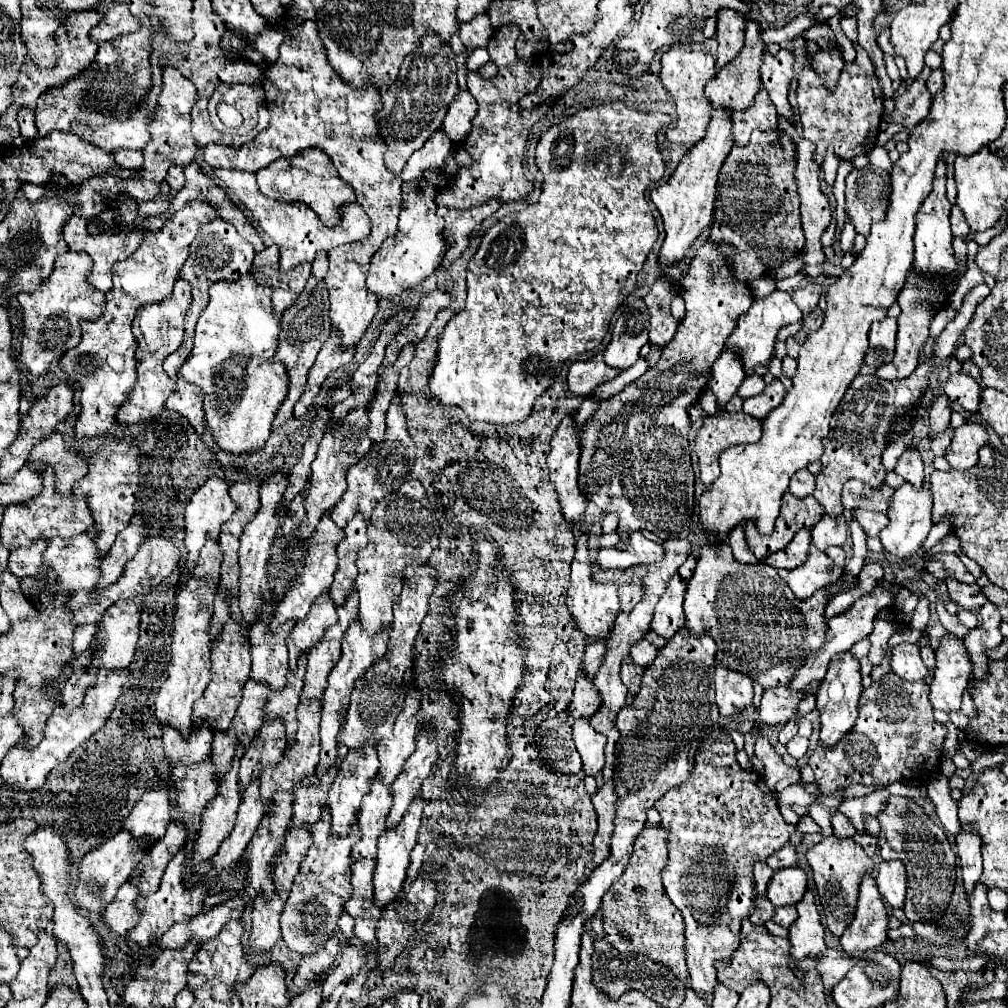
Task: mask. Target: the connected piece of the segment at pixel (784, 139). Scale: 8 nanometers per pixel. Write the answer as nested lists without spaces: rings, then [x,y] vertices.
[[[779,129],[753,131],[745,147],[733,147],[719,173],[719,199],[715,199],[715,223],[709,227],[709,243],[719,249],[721,243],[733,245],[729,267],[739,281],[751,283],[765,271],[779,269],[781,263],[803,251],[803,227],[799,213],[799,193],[795,183],[795,143]]]

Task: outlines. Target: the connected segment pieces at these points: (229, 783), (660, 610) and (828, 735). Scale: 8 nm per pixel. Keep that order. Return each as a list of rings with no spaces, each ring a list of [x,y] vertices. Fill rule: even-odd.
[[[239,743],[239,751],[235,757],[235,763],[231,763],[231,771],[223,775],[215,799],[207,805],[203,813],[201,833],[193,851],[193,865],[201,865],[203,861],[211,859],[217,853],[221,841],[231,831],[231,825],[235,823],[235,813],[241,803],[241,797],[239,797],[241,791],[239,791],[239,781],[237,781],[241,755],[243,755],[243,745]]]
[[[688,556],[685,566],[681,566],[678,572],[671,577],[671,583],[667,585],[667,591],[663,593],[663,597],[657,603],[653,621],[651,621],[651,629],[669,639],[671,635],[675,635],[675,631],[679,631],[685,625],[685,615],[683,615],[683,595],[685,595],[685,587],[687,581],[691,579],[697,559]]]
[[[841,653],[835,659],[831,659],[827,675],[821,681],[819,691],[817,691],[817,709],[821,713],[821,743],[823,745],[835,745],[847,731],[851,731],[857,719],[857,703],[859,703],[861,691],[863,691],[863,683],[861,683],[859,661],[851,653]]]

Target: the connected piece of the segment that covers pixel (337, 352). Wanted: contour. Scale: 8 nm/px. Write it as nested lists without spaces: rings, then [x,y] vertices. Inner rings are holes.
[[[333,333],[329,335],[329,339],[323,343],[323,347],[319,351],[317,363],[309,371],[307,387],[305,387],[301,399],[295,405],[295,415],[297,417],[301,417],[309,409],[311,401],[319,393],[321,383],[327,379],[327,375],[333,373],[333,371],[337,371],[341,365],[345,365],[345,363],[349,363],[353,359],[353,351],[355,351],[353,347],[347,347],[347,351],[343,351],[339,347],[339,335],[333,335]]]

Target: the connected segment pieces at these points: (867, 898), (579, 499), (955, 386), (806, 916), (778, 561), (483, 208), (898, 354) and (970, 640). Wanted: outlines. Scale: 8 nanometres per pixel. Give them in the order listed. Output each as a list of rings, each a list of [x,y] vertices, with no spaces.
[[[867,875],[861,883],[855,919],[843,931],[839,943],[847,955],[857,955],[879,947],[885,939],[887,939],[887,911],[875,879]]]
[[[573,413],[567,415],[551,439],[551,453],[547,465],[551,469],[551,483],[557,489],[563,515],[569,523],[577,523],[587,507],[587,499],[577,485],[579,473],[579,435]]]
[[[963,371],[949,375],[949,381],[947,381],[947,385],[945,385],[943,391],[945,391],[951,399],[957,399],[957,403],[959,403],[963,409],[967,409],[967,411],[971,411],[971,413],[977,413],[981,387],[977,385],[977,381],[975,381],[971,375],[967,375],[967,373],[963,373]]]
[[[811,889],[805,891],[803,899],[795,905],[799,911],[797,921],[789,927],[789,941],[791,941],[791,959],[793,961],[801,961],[807,955],[813,955],[815,959],[819,959],[819,955],[825,951],[825,929],[821,925],[821,917],[819,911],[815,907],[815,899]]]
[[[805,527],[803,531],[797,531],[795,539],[783,551],[777,551],[775,555],[769,555],[763,563],[771,565],[775,569],[791,571],[791,569],[799,567],[807,559],[809,545],[811,545],[811,531],[807,531],[807,527]]]
[[[489,199],[487,203],[469,209],[437,207],[437,215],[445,219],[445,229],[447,229],[447,253],[443,265],[449,265],[465,251],[465,247],[469,245],[471,231],[477,229],[481,221],[487,219],[499,207],[501,207],[499,199]]]
[[[911,273],[907,277],[907,283],[903,287],[903,291],[899,293],[897,297],[897,303],[901,307],[901,315],[897,319],[899,323],[899,331],[897,331],[897,345],[895,345],[895,357],[891,363],[887,365],[881,365],[875,375],[879,379],[885,379],[885,381],[895,381],[895,379],[905,379],[909,377],[915,367],[919,365],[919,353],[923,351],[923,343],[927,341],[929,337],[929,323],[931,319],[935,317],[935,309],[939,303],[945,305],[947,303],[947,293],[945,293],[945,287],[933,279],[927,279],[927,277],[919,277],[915,273]]]
[[[987,601],[981,609],[981,625],[971,629],[969,635],[965,637],[965,647],[971,653],[971,661],[973,661],[973,675],[971,675],[971,683],[975,679],[981,679],[987,675],[987,657],[985,657],[985,649],[997,647],[1003,641],[1003,635],[999,631],[999,623],[1001,623],[1001,615],[997,611],[997,605],[993,605],[991,601]]]

